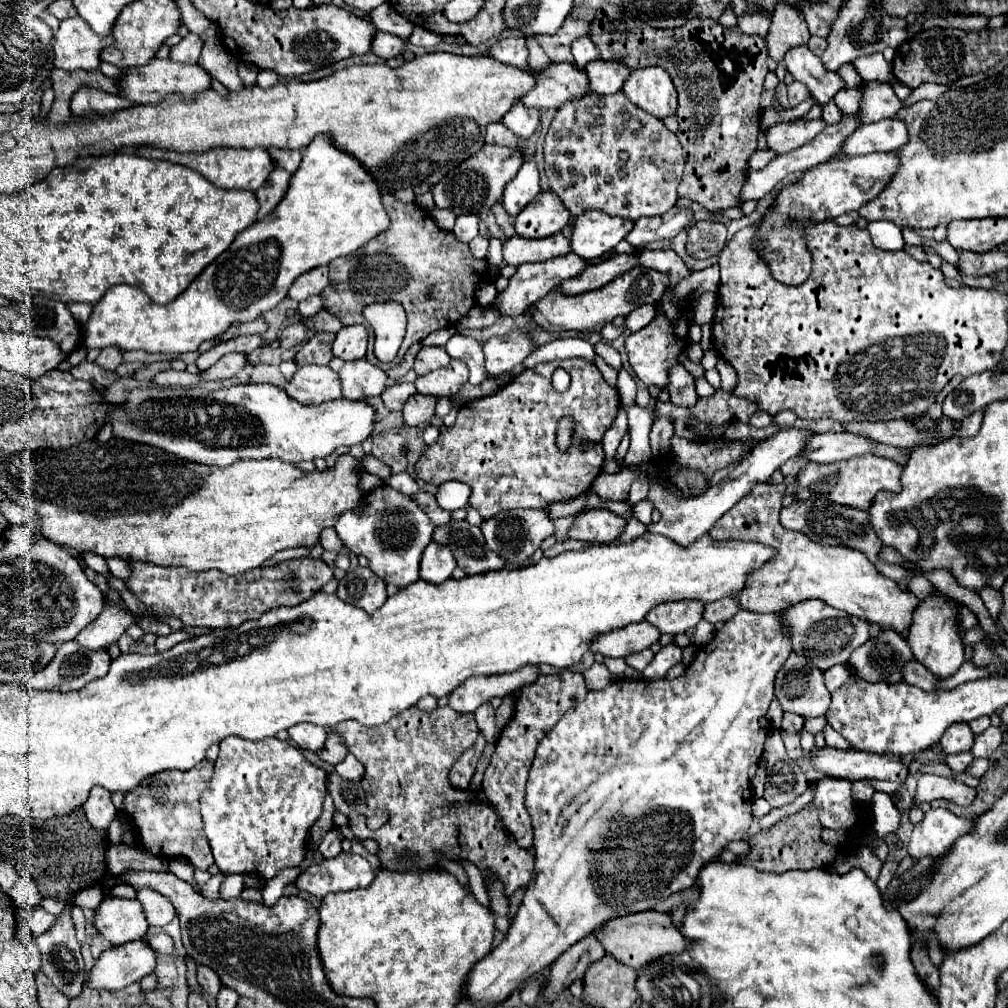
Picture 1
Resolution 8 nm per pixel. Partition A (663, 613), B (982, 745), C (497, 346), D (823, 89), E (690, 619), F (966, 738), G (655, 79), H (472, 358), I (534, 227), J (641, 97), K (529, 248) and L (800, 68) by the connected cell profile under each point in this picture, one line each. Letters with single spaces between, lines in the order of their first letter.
A E
B
C
D L
F
G J
H
I
K

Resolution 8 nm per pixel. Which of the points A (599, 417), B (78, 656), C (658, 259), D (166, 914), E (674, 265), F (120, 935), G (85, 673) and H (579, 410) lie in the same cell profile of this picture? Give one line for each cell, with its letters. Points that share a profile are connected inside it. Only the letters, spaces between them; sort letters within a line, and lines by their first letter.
A H
B G
C E
D
F

